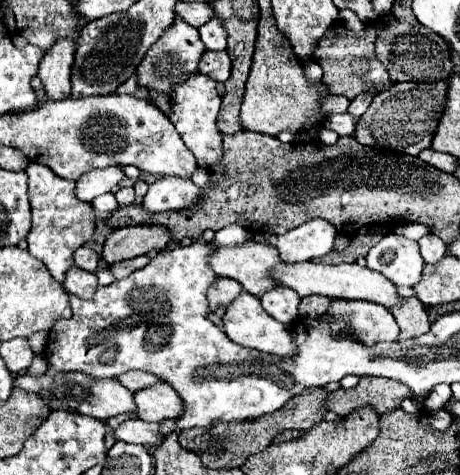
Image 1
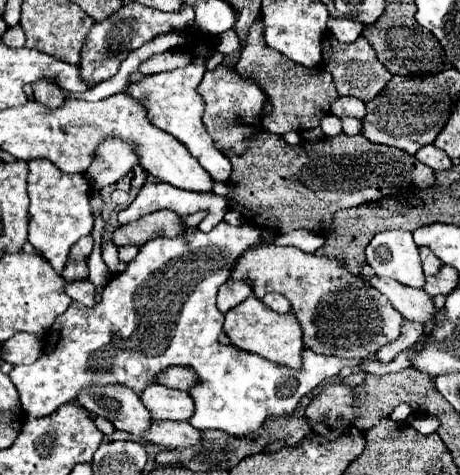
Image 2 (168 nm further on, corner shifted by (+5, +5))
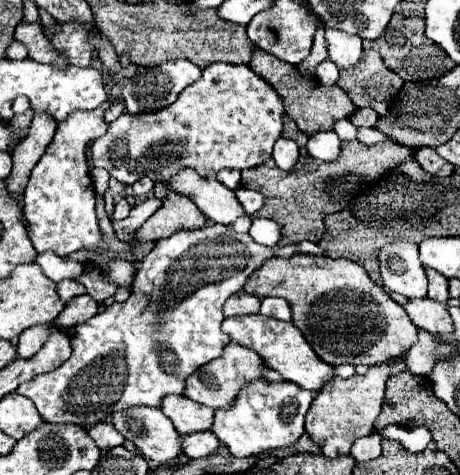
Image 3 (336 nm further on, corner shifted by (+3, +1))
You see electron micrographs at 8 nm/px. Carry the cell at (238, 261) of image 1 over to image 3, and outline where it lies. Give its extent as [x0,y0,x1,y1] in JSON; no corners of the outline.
[244,255,418,365]

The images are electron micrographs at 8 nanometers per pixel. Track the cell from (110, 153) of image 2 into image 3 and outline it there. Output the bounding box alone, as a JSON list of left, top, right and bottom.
[90,63,284,185]

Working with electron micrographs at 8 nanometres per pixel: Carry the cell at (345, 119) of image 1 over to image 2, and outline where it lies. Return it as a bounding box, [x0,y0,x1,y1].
[340,117,362,135]

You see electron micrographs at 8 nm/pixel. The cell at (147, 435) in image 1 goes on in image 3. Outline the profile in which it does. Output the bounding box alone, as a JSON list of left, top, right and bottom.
[182,431,220,459]

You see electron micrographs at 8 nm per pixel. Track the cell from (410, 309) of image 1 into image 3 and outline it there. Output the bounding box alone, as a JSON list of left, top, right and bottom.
[306,359,398,459]

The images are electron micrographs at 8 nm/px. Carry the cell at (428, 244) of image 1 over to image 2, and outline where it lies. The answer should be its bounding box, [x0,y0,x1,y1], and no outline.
[420,247,442,275]

